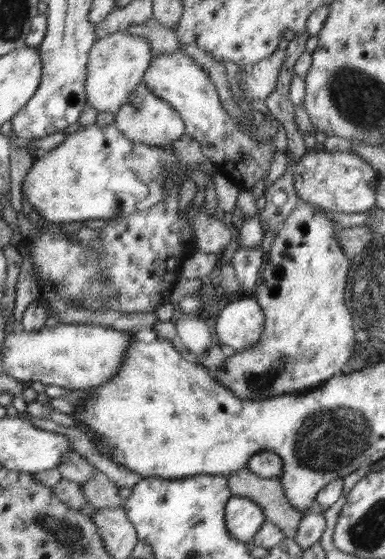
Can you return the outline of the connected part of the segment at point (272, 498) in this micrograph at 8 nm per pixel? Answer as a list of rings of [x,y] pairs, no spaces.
[[[246,466],[229,476],[229,489],[233,495],[253,500],[262,508],[265,520],[275,524],[285,537],[293,538],[297,533],[302,512],[287,501],[279,477],[262,478]]]

